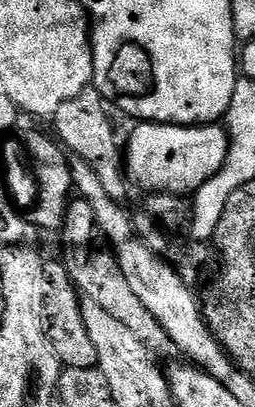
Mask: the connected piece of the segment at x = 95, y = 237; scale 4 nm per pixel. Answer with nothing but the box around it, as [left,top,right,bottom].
[63,199,175,352]

